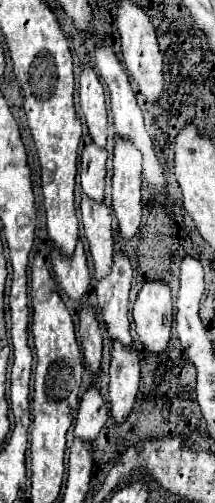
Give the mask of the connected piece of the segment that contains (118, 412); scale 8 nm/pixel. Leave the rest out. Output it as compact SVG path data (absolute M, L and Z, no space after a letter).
M112 342L110 350L110 388L108 400L112 404L112 416L118 424L132 412L140 382L140 356L134 348L126 350L120 342Z

